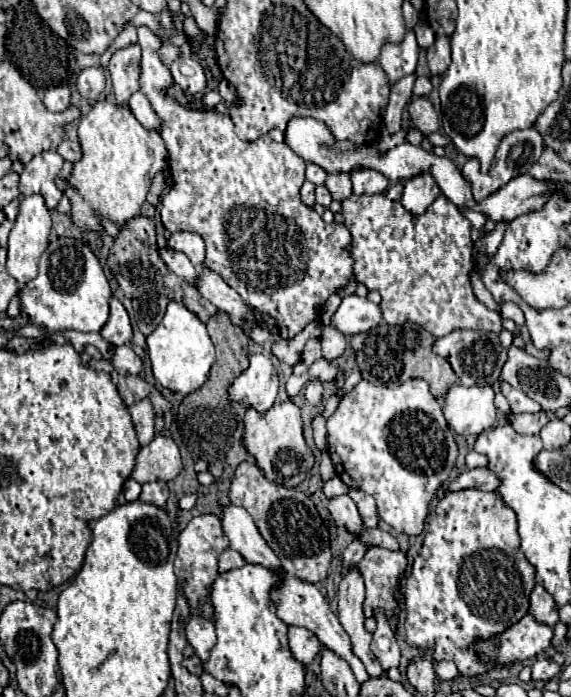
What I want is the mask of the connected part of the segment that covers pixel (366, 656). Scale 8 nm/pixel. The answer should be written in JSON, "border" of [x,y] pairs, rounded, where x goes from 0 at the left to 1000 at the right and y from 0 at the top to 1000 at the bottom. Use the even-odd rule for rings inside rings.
{"border":[[[613,816],[592,842],[592,888],[616,920],[616,937],[637,951],[648,971],[669,971],[676,963],[648,937],[651,911],[637,902],[637,834],[627,816]]]}

